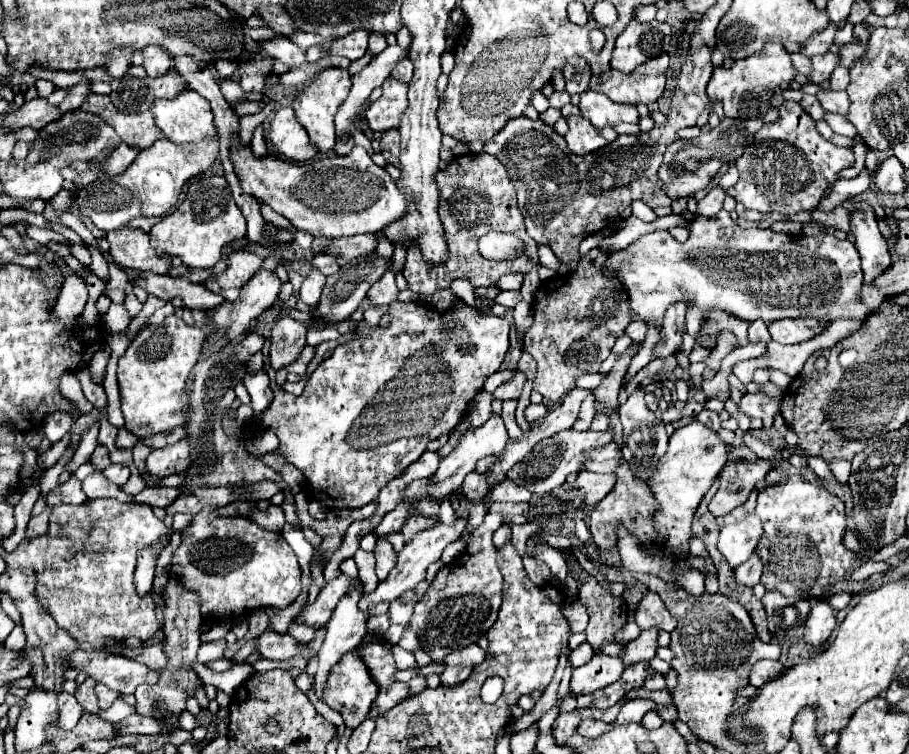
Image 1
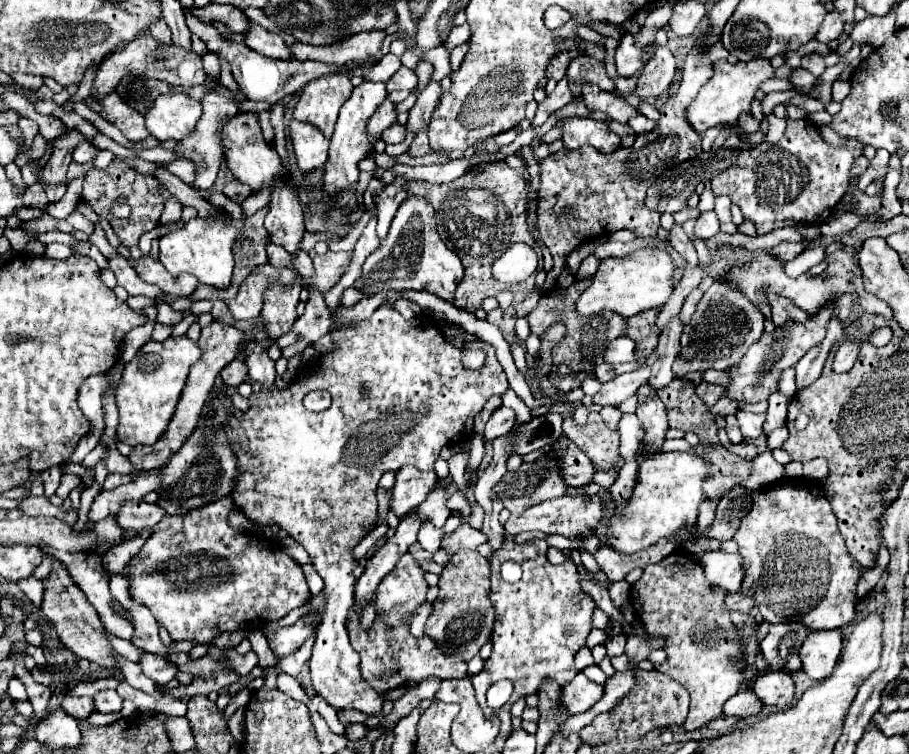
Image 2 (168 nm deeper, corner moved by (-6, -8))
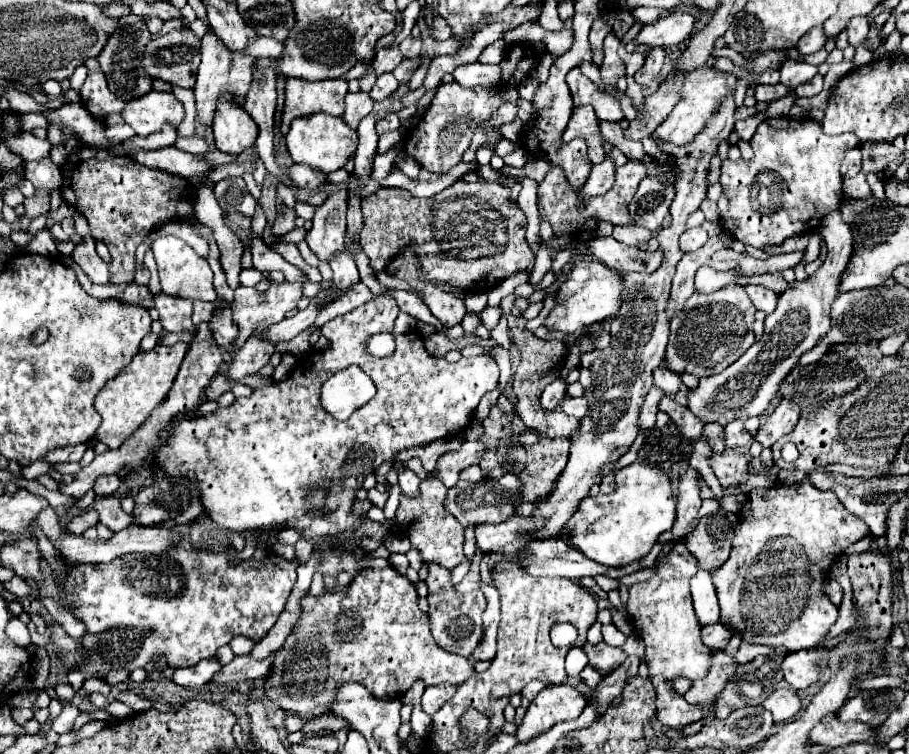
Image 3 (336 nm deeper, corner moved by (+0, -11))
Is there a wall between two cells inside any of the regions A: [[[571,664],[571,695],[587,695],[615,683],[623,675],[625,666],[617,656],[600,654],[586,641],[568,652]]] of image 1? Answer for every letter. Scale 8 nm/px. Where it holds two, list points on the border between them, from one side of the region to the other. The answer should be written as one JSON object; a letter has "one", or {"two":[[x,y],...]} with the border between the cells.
{"A":{"two":[[596,652],[589,661],[572,668]]}}

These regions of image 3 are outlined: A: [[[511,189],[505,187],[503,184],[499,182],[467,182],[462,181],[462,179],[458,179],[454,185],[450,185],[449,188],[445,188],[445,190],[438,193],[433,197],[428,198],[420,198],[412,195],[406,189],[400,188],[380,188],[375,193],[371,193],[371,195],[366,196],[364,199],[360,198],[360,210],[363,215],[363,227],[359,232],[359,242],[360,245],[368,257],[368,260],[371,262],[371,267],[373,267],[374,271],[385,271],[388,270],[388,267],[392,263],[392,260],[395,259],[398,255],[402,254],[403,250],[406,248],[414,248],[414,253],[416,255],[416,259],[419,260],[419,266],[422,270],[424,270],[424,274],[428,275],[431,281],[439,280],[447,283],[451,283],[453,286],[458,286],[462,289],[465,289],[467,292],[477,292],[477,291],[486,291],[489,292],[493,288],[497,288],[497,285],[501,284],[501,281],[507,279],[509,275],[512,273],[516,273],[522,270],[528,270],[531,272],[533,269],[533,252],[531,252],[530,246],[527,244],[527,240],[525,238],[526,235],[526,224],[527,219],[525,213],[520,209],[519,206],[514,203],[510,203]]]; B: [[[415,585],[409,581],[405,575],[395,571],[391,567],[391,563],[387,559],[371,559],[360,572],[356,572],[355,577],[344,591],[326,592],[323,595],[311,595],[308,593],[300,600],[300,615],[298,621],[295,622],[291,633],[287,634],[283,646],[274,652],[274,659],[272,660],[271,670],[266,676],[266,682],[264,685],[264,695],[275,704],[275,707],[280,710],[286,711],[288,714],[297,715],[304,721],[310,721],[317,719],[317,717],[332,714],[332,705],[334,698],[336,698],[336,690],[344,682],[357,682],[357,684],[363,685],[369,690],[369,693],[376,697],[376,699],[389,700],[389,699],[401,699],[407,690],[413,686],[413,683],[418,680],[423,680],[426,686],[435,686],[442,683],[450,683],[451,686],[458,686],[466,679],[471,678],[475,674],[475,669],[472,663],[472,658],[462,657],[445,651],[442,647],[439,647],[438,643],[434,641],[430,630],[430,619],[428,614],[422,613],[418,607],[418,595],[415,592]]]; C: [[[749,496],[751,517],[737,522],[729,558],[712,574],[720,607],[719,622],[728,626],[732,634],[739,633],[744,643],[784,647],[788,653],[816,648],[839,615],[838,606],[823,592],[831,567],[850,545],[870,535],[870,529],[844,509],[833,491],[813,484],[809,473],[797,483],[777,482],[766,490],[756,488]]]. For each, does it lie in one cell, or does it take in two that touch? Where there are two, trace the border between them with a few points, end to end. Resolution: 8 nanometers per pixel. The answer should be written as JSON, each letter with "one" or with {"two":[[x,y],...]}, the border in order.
{"A":"one","B":"one","C":"one"}

